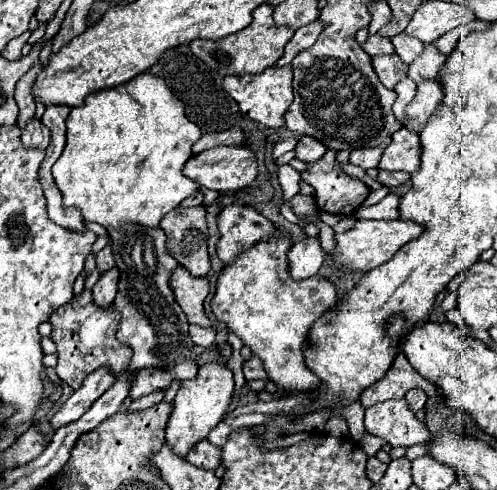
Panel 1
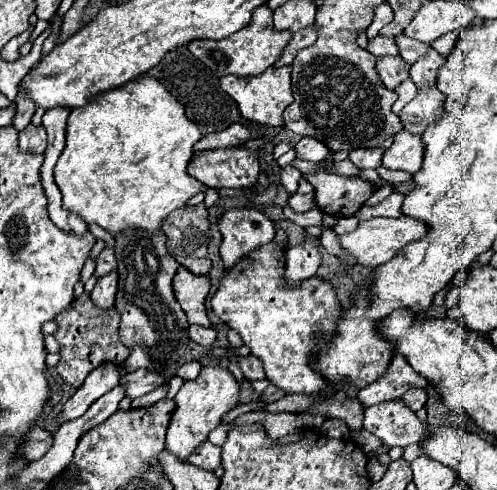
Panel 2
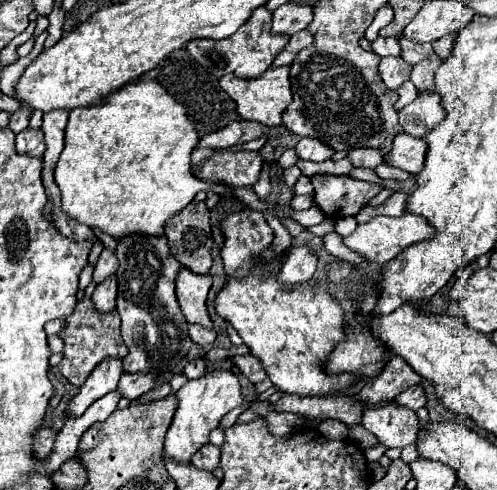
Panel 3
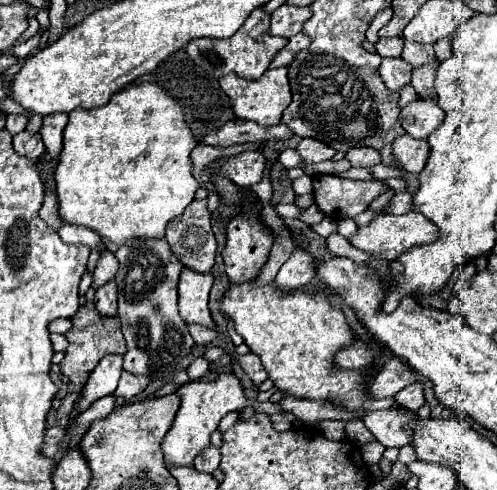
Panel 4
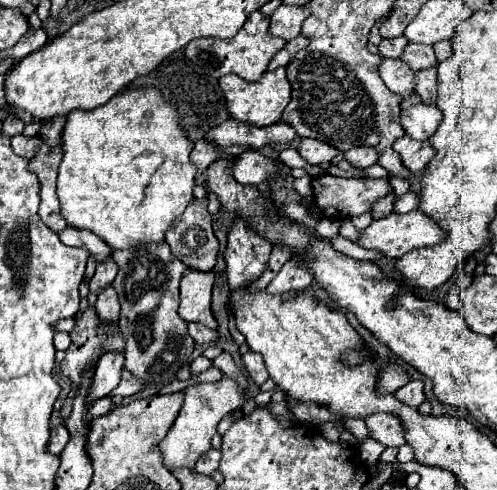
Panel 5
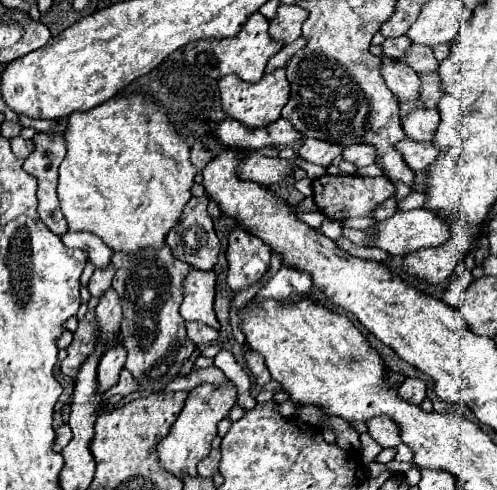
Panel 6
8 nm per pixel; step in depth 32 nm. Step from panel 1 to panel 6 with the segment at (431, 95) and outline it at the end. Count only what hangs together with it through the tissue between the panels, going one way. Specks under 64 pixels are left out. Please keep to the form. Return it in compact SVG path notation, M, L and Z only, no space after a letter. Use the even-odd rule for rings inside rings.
M418 106L418 108L410 110L410 114L406 118L402 118L402 128L404 128L406 136L416 142L430 142L438 124L440 124L438 108Z

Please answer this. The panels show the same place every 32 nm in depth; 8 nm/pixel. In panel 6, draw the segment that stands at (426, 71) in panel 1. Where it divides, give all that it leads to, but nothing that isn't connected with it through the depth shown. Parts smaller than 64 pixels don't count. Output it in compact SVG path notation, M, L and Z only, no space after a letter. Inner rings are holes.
M436 72L418 74L420 76L420 100L426 108L436 108L436 102L440 100L440 78Z

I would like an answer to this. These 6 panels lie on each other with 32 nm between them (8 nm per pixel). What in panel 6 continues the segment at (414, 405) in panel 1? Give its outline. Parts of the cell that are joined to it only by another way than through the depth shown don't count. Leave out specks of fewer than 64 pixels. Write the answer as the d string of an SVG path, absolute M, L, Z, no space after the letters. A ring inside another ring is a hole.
M408 378L398 388L398 396L410 404L420 404L426 398L426 384L418 378Z

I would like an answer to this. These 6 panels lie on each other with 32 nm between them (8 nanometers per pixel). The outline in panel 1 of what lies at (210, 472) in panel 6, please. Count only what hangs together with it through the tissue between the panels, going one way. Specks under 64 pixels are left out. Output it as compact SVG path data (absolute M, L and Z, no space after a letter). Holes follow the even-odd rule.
M202 440L194 448L190 448L190 452L186 454L186 460L198 468L216 470L222 460L220 456L222 456L222 450L218 446L212 446L208 440Z

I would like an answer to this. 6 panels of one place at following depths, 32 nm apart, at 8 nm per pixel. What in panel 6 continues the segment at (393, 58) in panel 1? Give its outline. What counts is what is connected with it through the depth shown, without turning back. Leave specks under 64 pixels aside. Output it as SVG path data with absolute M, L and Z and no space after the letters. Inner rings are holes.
M384 60L380 74L386 82L386 86L392 90L392 94L400 100L400 102L416 102L418 100L418 74L412 72L412 68L408 68L408 64L404 64L402 60Z

